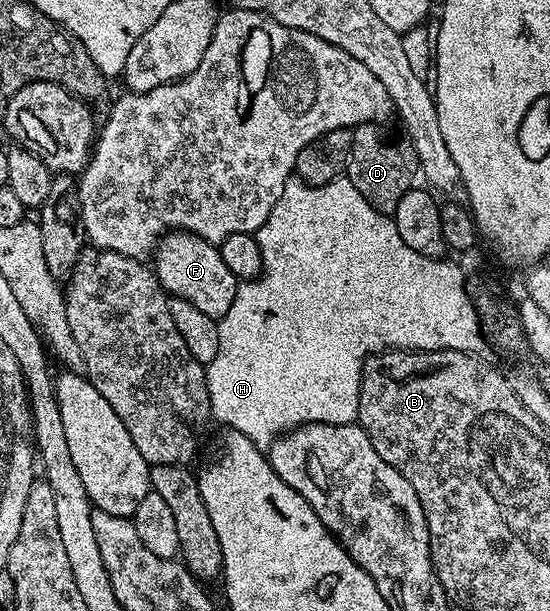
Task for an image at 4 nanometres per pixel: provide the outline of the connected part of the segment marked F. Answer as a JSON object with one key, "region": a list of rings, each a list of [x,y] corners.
{"region":[[[173,230],[159,241],[159,248],[154,272],[165,293],[172,292],[168,294],[181,300],[189,300],[191,304],[198,306],[198,310],[202,310],[202,314],[213,318],[224,316],[226,310],[230,310],[236,297],[238,278],[226,266],[217,245]]]}

